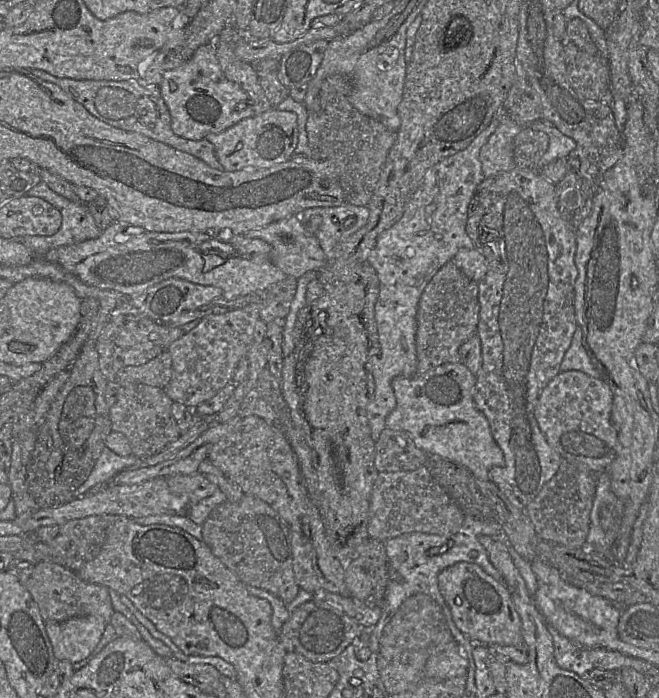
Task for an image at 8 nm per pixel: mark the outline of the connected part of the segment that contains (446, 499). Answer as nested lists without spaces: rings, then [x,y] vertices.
[[[424,465],[414,471],[378,474],[372,489],[367,531],[370,539],[381,542],[417,532],[450,537],[460,530],[465,516]]]

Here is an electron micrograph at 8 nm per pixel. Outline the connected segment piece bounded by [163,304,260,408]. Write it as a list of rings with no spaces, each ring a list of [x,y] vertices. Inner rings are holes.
[[[256,304],[224,314],[208,315],[202,318],[195,328],[174,341],[168,348],[172,358],[172,378],[163,389],[168,397],[173,402],[184,404],[189,408],[197,408],[231,383],[239,361],[246,357],[254,343],[254,328],[258,319],[260,319],[260,305]]]

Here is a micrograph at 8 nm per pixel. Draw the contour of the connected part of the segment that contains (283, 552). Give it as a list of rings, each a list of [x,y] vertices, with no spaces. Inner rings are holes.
[[[244,495],[239,501],[227,500],[217,505],[202,525],[202,541],[245,585],[266,590],[287,605],[296,598],[300,587],[293,572],[290,526],[266,502],[252,495]]]

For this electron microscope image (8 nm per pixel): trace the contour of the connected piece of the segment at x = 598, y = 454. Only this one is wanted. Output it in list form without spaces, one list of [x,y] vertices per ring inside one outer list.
[[[578,370],[559,372],[541,391],[534,415],[547,442],[562,459],[581,463],[594,473],[605,471],[619,451],[618,433],[611,421],[612,391],[601,378],[591,377]]]

